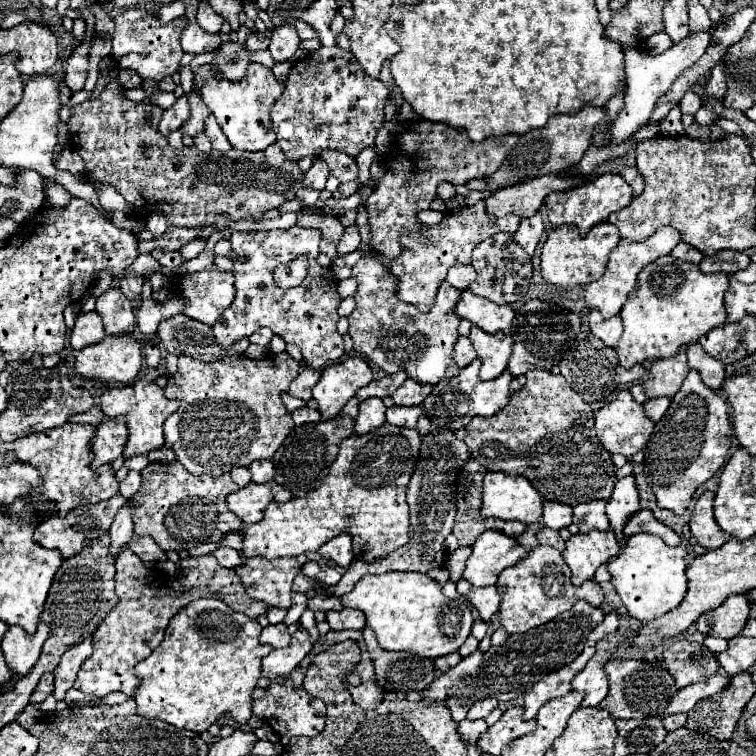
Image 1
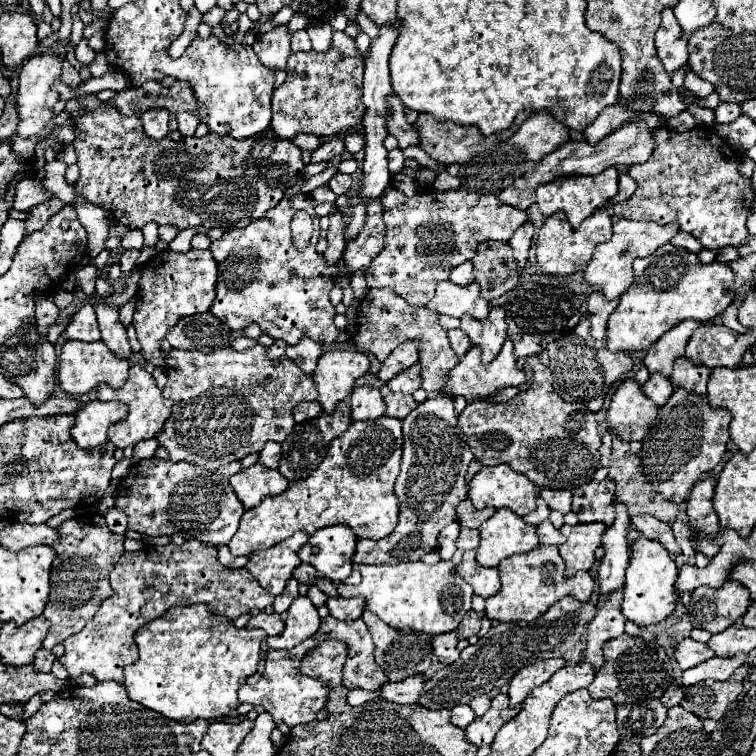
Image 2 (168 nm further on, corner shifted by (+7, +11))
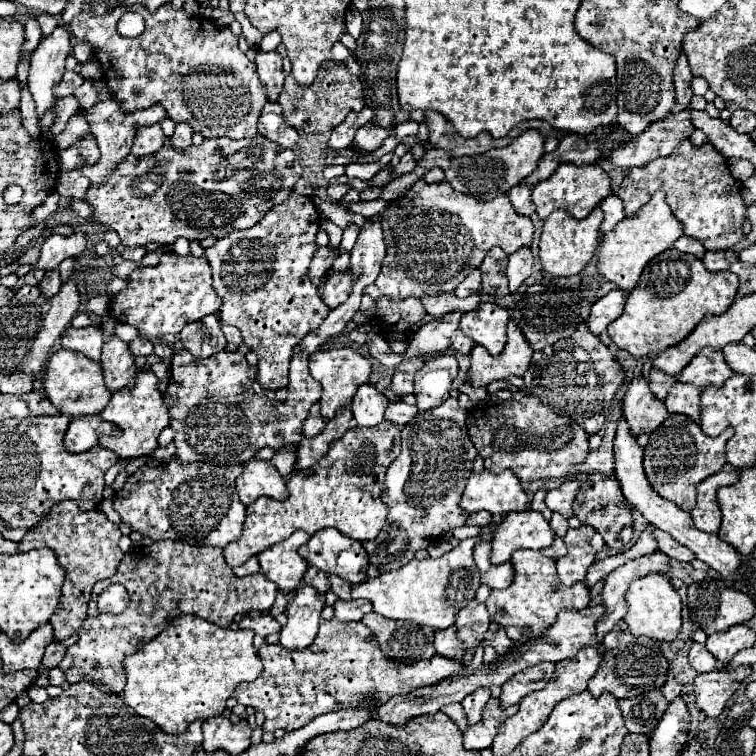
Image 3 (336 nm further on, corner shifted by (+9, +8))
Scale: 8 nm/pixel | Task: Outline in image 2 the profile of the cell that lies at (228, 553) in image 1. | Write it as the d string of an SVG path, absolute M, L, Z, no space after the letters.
M219 546L219 562L227 568L245 568L247 564L247 556L241 556L241 558L235 558L227 546Z

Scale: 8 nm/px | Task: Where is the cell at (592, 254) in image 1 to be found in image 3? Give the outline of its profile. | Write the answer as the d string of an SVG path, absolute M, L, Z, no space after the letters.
M595 207L587 219L573 219L567 211L553 211L543 225L543 233L539 239L539 261L543 269L555 277L567 277L577 275L595 255L595 249L599 245L599 227L603 223L603 211Z

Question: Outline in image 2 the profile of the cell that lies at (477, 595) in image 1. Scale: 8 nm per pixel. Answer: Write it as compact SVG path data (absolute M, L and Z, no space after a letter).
M467 550L463 554L463 560L457 566L457 572L473 586L475 594L481 594L483 598L489 598L499 592L501 580L497 568L479 568L475 564L475 550Z

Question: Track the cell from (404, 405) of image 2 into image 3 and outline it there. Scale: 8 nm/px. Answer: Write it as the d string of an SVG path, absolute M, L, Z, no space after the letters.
M391 401L387 405L387 411L385 411L385 419L395 423L395 425L405 425L409 423L409 419L413 419L417 415L417 405L409 405L405 401Z

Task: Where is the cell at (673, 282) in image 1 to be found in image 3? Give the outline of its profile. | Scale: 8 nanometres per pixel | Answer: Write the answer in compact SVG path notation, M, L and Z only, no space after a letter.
M667 249L645 265L637 287L627 295L621 317L609 323L607 333L619 349L633 357L655 355L685 339L705 315L725 313L737 295L737 287L739 279L735 273L709 273L695 255Z

